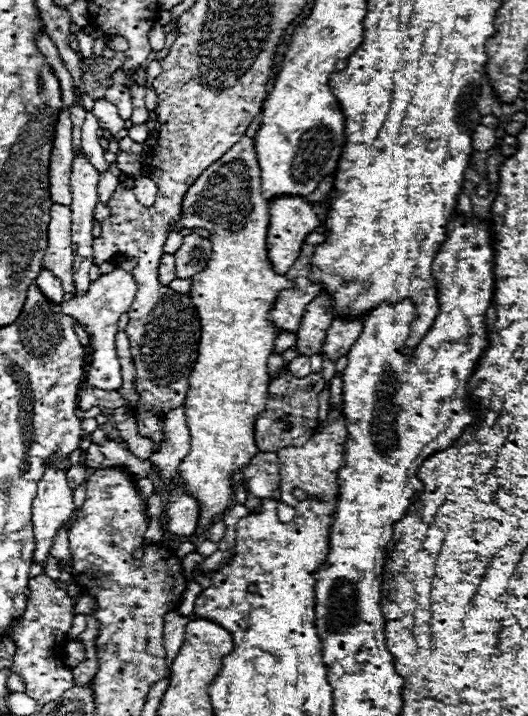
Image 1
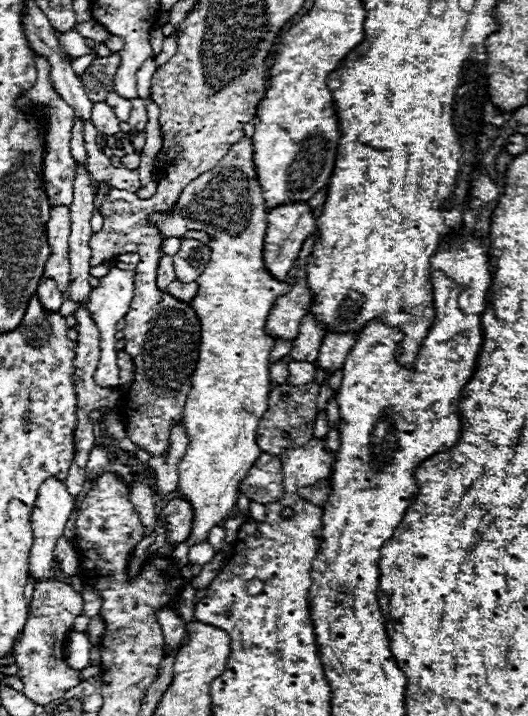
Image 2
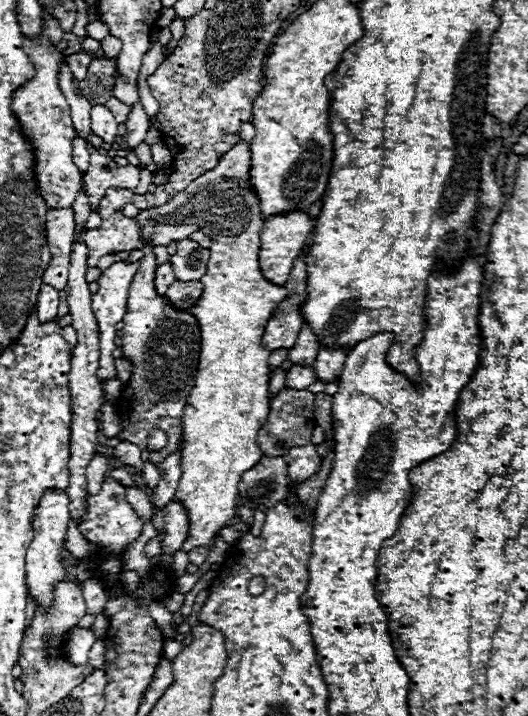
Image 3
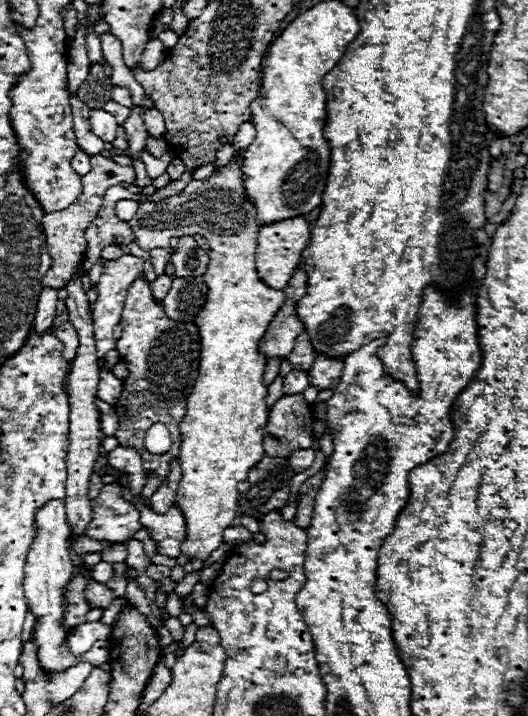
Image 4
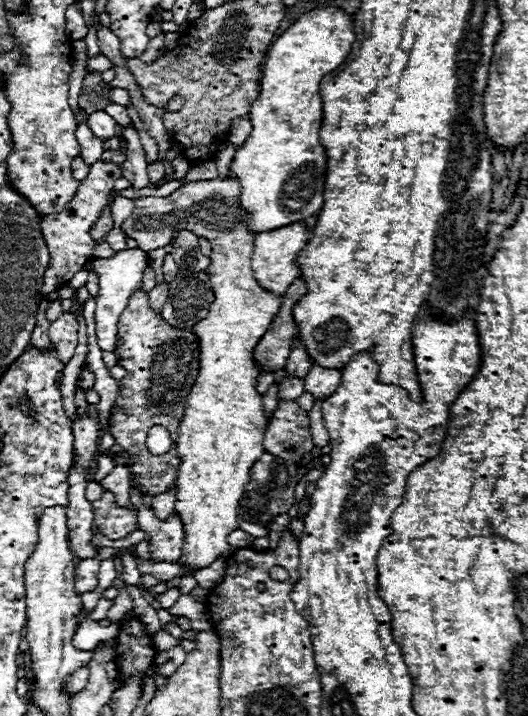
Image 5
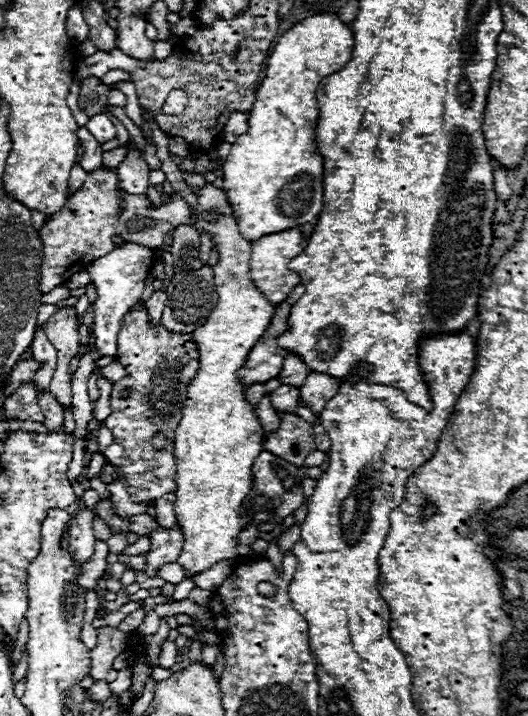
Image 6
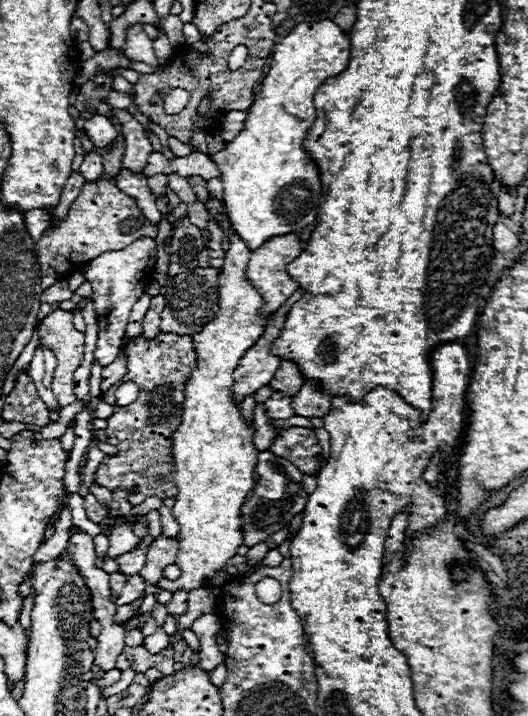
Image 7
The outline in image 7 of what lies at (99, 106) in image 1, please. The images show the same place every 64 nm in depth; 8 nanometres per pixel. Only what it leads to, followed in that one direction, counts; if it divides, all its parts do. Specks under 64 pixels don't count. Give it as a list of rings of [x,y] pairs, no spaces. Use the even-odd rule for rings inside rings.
[[[100,114],[92,116],[90,120],[86,120],[84,130],[86,130],[88,138],[94,142],[96,148],[102,148],[102,146],[110,144],[118,136],[114,124],[106,116],[100,116]]]

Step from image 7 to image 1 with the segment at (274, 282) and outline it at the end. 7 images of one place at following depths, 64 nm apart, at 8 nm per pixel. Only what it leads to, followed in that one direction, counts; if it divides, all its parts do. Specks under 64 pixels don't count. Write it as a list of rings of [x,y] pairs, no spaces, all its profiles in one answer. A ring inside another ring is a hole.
[[[276,196],[270,202],[269,214],[268,258],[270,258],[272,266],[276,266],[276,272],[286,274],[288,268],[298,258],[304,238],[320,226],[320,218],[316,216],[314,206],[306,198],[302,198],[302,196],[300,198],[298,196]]]

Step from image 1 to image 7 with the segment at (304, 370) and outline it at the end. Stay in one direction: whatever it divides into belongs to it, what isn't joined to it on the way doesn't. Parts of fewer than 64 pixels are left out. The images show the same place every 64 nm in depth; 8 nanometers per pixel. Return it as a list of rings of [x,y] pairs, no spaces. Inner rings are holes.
[[[274,392],[266,402],[266,410],[270,418],[290,418],[294,416],[294,408],[292,408],[292,396],[284,396],[284,392]]]

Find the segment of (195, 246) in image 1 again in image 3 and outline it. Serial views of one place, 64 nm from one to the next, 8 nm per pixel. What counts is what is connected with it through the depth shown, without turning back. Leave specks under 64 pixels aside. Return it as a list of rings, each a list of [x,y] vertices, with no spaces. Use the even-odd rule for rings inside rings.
[[[190,238],[178,240],[178,252],[170,258],[176,280],[184,280],[184,282],[200,280],[206,274],[208,256],[210,256],[210,250],[202,248],[198,242]]]

